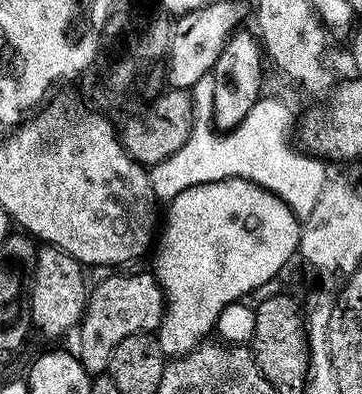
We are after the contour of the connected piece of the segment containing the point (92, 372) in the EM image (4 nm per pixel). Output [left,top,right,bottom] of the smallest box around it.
[77,273,167,377]

